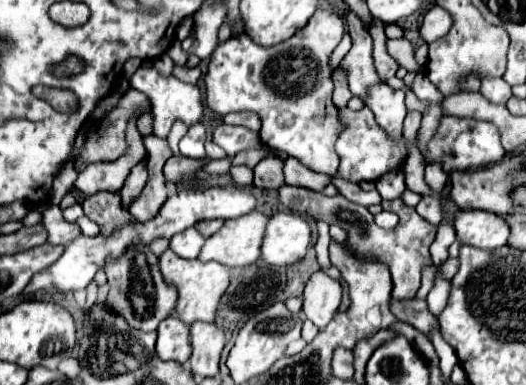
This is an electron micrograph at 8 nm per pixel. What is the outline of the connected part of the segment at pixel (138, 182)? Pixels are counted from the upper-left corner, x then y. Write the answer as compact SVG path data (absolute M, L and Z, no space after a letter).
M142 162L134 168L134 174L130 174L128 178L126 178L126 182L124 182L124 188L122 188L122 202L124 202L124 206L128 206L130 204L130 200L132 198L136 198L136 194L138 192L142 192L142 188L144 188L144 184L146 184L146 168L142 166Z

